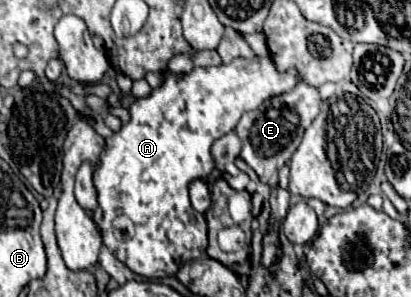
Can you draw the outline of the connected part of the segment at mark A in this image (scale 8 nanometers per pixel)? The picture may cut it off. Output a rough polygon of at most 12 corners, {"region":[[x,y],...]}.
{"region":[[270,57],[164,71],[94,169],[94,223],[146,279],[206,253],[188,185],[244,111]]}

